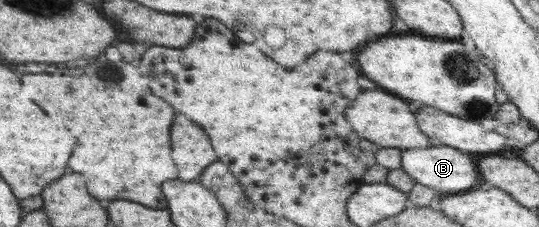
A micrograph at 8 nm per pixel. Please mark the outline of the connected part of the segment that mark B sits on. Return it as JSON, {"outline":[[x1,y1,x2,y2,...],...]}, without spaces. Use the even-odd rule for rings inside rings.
{"outline":[[440,146,428,149,404,150,401,153,401,168,416,182,438,189,441,193,460,193,472,189,478,181,482,181,479,169,468,152,458,151,455,148]]}

